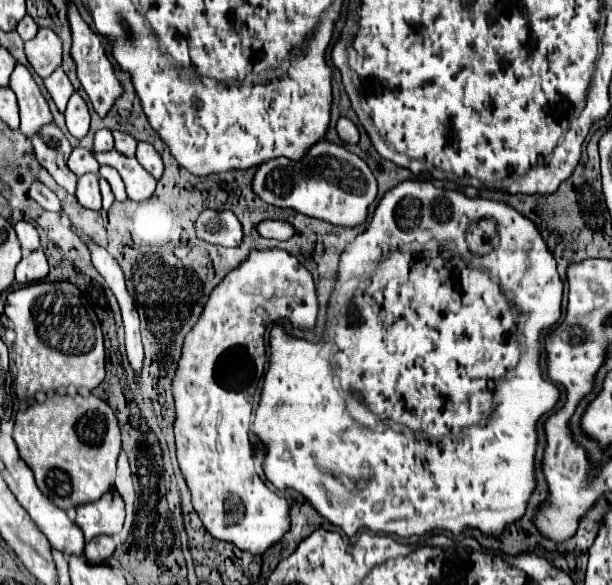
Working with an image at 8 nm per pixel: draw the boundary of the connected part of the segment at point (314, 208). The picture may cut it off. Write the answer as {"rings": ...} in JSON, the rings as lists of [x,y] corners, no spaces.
{"rings":[[[323,140],[309,150],[305,162],[289,162],[287,158],[263,162],[253,176],[251,190],[265,204],[291,208],[303,216],[319,218],[337,226],[359,226],[365,222],[367,208],[377,196],[377,180],[357,154]]]}

